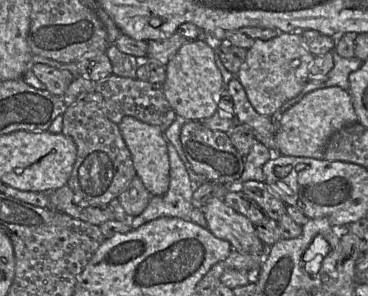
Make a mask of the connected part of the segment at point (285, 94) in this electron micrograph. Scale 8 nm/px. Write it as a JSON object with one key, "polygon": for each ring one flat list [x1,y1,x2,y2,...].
{"polygon":[[280,33,270,40,256,40,247,50,237,79,257,113,272,116,288,100,298,96,309,80,309,68,315,56,309,51,299,33]]}

